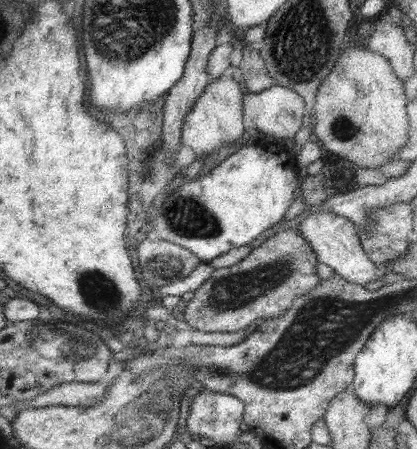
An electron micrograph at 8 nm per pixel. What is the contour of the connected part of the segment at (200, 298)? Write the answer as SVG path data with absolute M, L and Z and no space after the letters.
M296 229L276 233L259 247L248 252L243 261L231 267L214 269L211 278L207 279L194 292L194 297L188 302L184 311L185 321L193 329L203 331L203 333L213 333L213 331L229 331L231 333L231 331L247 329L255 319L275 319L277 316L281 316L285 310L291 309L291 303L295 298L315 290L317 284L321 282L321 278L317 275L317 263L315 251L302 236L298 235Z

